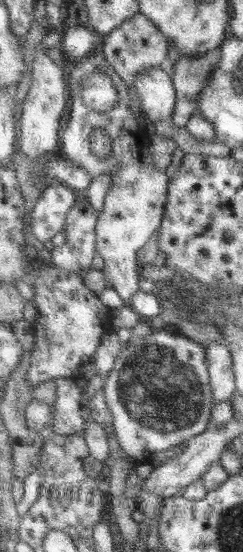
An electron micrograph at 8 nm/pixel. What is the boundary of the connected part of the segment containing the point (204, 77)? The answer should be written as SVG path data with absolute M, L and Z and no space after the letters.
M216 48L200 57L182 55L172 67L168 67L176 94L175 108L171 115L176 129L184 129L186 122L198 113L197 97L219 61L220 50Z

